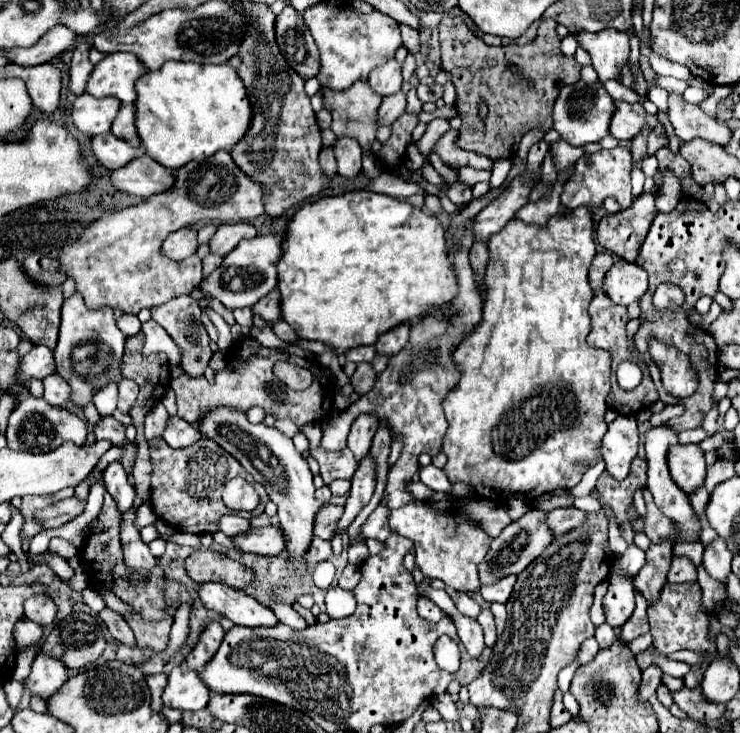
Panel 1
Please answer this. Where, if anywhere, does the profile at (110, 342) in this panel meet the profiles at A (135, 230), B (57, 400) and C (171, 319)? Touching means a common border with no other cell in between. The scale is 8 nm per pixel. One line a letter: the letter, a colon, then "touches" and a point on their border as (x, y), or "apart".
A: touches (87, 306)
B: touches (67, 384)
C: apart

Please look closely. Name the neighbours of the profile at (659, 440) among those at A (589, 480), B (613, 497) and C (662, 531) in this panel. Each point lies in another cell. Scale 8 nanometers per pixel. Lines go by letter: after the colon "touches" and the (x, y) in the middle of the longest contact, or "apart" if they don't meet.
A: apart
B: touches (646, 472)
C: touches (659, 508)

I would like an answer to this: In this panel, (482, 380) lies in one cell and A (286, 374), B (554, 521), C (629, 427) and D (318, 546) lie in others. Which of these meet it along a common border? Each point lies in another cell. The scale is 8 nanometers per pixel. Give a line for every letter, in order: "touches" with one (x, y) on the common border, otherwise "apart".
A: apart
B: apart
C: touches (601, 442)
D: apart

